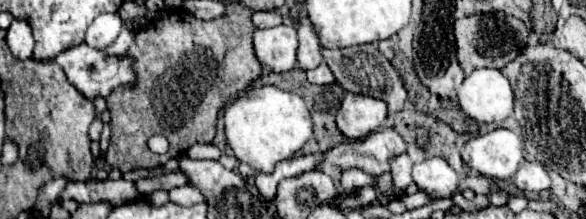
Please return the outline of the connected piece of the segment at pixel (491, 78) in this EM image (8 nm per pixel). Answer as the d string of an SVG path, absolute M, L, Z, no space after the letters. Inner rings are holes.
M480 68L464 78L458 88L458 104L478 122L502 124L514 112L514 92L500 70Z

